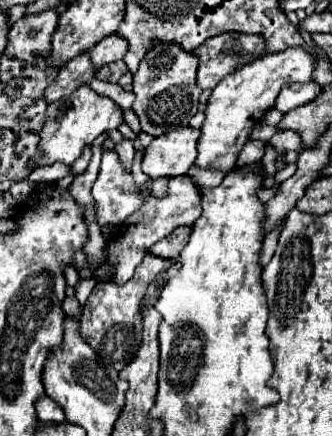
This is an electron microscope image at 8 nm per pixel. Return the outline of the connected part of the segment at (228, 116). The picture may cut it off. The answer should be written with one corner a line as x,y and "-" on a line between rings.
292,47
282,53
264,53
256,61
244,65
236,73
230,73
216,85
206,103
206,119
202,125
202,135
198,139
198,157
194,161
200,169
212,169
228,173
236,167
236,159
250,139
250,131
262,121
264,113
274,107
274,101
284,83
304,83
312,81
314,59
302,47

